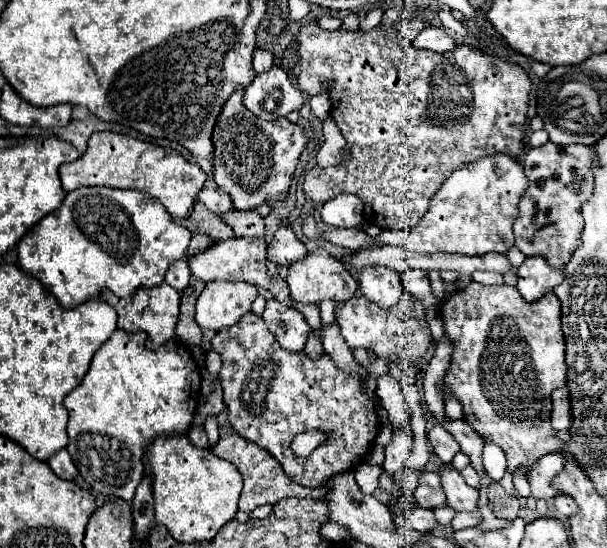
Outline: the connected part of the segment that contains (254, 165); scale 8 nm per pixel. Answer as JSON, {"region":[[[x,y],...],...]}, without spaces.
{"region":[[[238,88],[234,98],[224,104],[214,128],[214,180],[220,190],[230,194],[234,208],[254,210],[264,202],[286,198],[308,138],[300,126],[286,118],[274,122],[258,120],[258,116],[242,106],[242,92],[244,88]]]}

